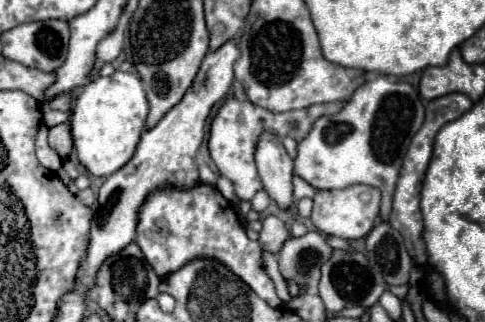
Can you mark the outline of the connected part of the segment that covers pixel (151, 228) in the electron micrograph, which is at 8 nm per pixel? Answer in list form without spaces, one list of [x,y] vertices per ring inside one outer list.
[[[197,184],[187,190],[163,186],[149,192],[143,206],[139,208],[135,242],[139,244],[143,256],[161,280],[165,280],[175,270],[183,268],[195,258],[215,258],[223,262],[235,276],[239,276],[269,306],[281,306],[281,300],[275,294],[273,280],[261,268],[259,242],[249,240],[235,210],[215,186]]]

